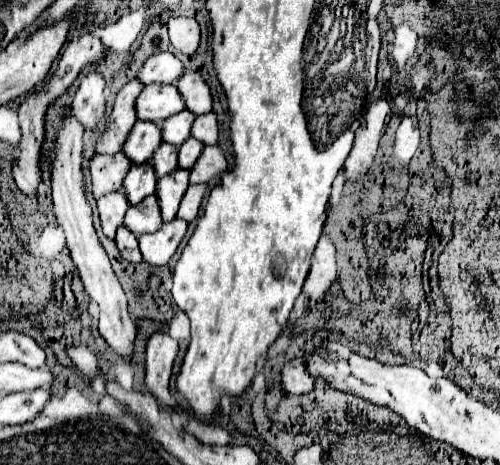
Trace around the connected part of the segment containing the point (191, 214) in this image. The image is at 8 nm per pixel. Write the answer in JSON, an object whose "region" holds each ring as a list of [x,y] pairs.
{"region":[[[192,184],[182,202],[180,202],[180,210],[178,210],[178,218],[184,218],[186,222],[192,222],[196,216],[198,216],[198,208],[202,204],[202,198],[204,198],[204,192],[206,192],[206,184]]]}

